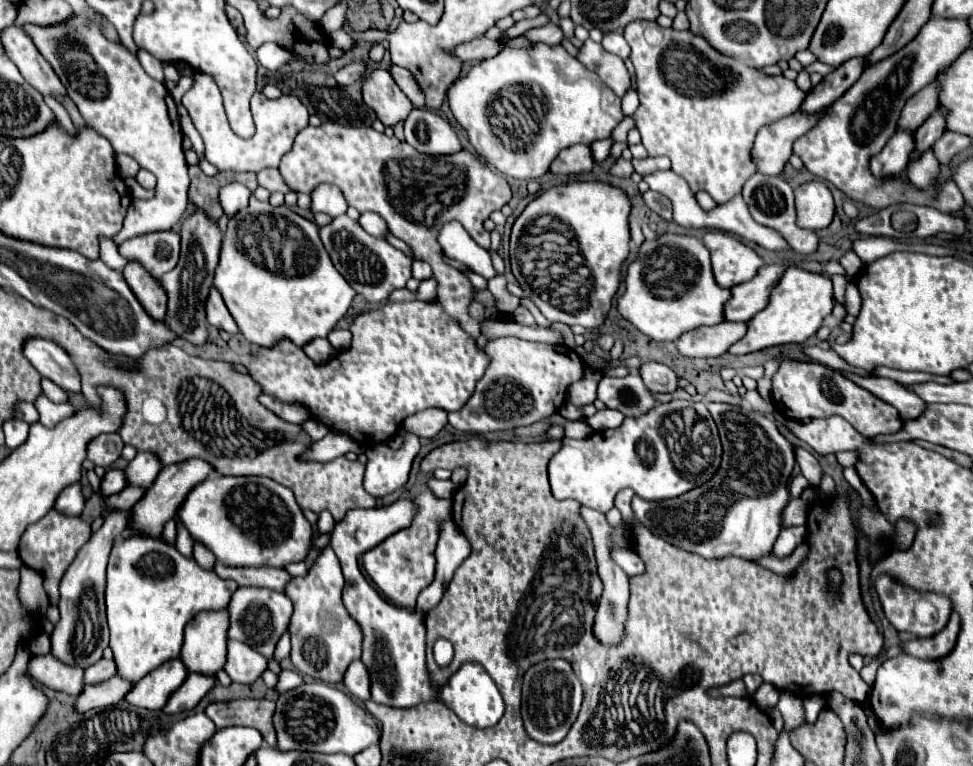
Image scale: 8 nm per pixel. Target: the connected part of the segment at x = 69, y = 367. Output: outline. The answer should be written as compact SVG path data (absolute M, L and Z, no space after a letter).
M27 338L23 344L23 356L43 376L69 392L81 392L81 376L73 358L53 340Z

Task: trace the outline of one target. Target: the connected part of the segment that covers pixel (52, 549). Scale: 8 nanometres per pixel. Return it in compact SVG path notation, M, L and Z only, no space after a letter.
M49 510L39 522L27 526L27 530L23 532L17 548L19 558L23 560L25 566L37 570L43 576L43 586L51 604L57 604L61 576L77 556L79 548L89 540L89 536L91 536L91 526L85 520L81 520L79 516L65 516L55 510Z

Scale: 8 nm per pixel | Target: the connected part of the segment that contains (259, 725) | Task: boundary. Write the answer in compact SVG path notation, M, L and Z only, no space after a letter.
M231 700L231 702L213 702L207 706L205 714L215 722L217 728L227 726L251 726L259 730L265 742L271 748L277 748L275 728L271 740L271 718L275 714L273 700Z

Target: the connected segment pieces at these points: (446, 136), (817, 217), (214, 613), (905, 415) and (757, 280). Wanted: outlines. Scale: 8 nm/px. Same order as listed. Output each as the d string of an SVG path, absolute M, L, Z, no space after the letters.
M413 108L405 124L405 140L423 154L455 154L461 150L457 134L435 112Z
M805 182L795 188L797 222L805 230L823 230L831 224L835 214L833 194L825 182Z
M227 608L199 612L185 626L181 658L189 672L215 674L223 668L227 656Z
M841 372L841 374L847 376L847 380L853 380L857 386L865 388L867 392L875 394L879 400L883 400L883 402L891 404L893 408L897 408L903 420L917 418L925 410L925 402L917 394L909 392L903 384L899 384L895 380L859 376L859 374L853 374L853 372Z
M781 262L765 264L759 268L759 274L755 278L731 288L733 298L725 306L725 320L749 322L753 314L757 314L759 310L763 310L763 306L767 306L771 286L779 282L783 272L785 272L785 266Z

